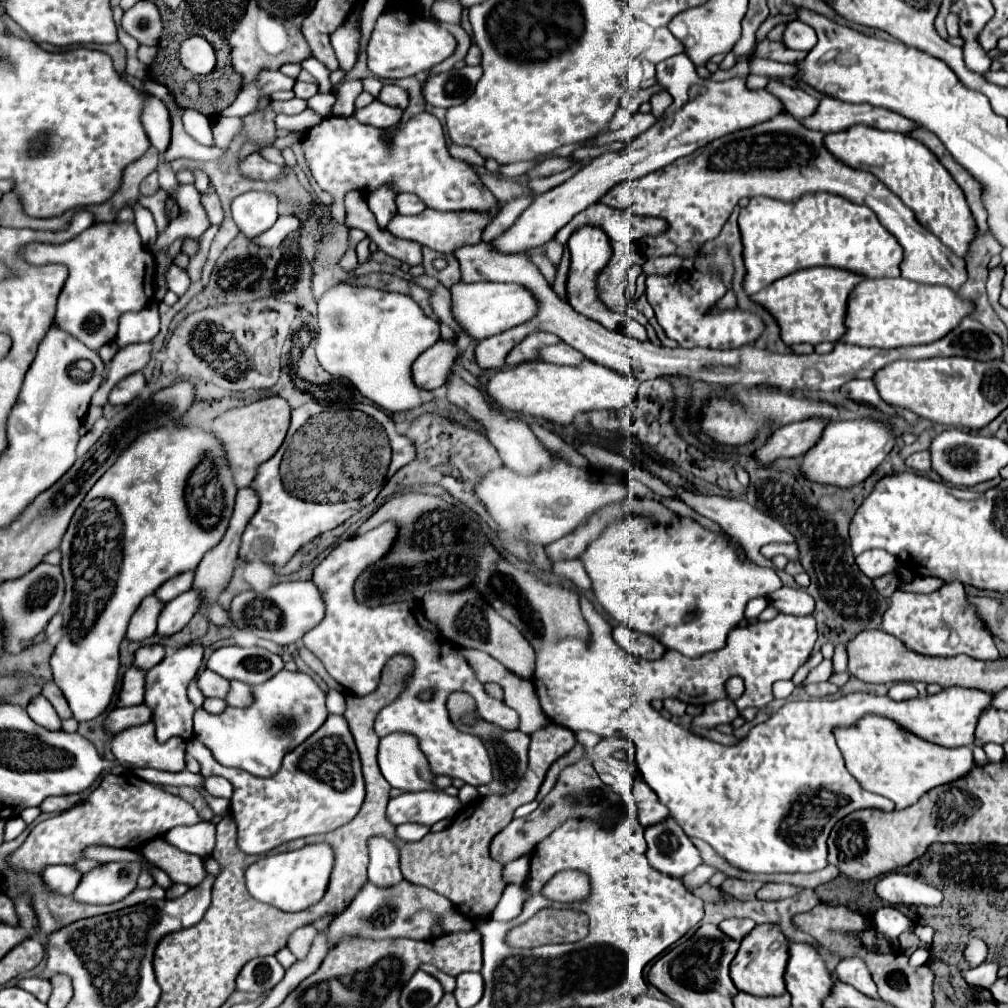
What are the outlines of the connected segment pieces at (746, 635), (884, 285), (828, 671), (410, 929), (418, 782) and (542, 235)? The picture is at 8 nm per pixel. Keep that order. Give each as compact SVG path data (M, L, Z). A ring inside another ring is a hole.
M581 596L581 612L591 630L589 644L567 638L551 642L537 652L537 668L533 674L533 682L543 712L551 722L565 726L573 732L587 730L599 734L601 738L611 738L613 734L631 738L631 742L637 748L637 766L641 770L643 780L659 796L659 802L669 808L671 816L679 822L679 826L693 838L701 838L707 844L711 844L717 854L721 854L733 866L745 872L771 874L821 870L827 866L827 836L837 820L845 818L847 814L859 808L879 808L887 812L895 808L891 800L863 790L859 782L847 772L843 756L835 744L833 726L855 724L865 714L879 714L895 720L903 728L933 744L947 748L971 746L975 740L977 720L981 712L985 712L993 702L993 694L989 692L959 686L945 688L935 696L917 696L903 702L895 702L889 696L873 696L865 692L853 692L834 700L789 702L781 710L777 710L773 718L769 718L763 724L757 724L741 744L723 746L713 740L693 736L685 728L673 728L673 722L663 718L661 712L657 712L650 702L663 699L663 696L664 699L673 698L680 692L683 702L706 705L727 698L725 682L731 676L741 676L745 682L745 690L735 700L735 706L741 710L763 708L773 698L773 682L789 680L797 672L797 668L809 660L813 644L817 640L813 616L779 614L771 622L751 622L745 628L735 628L729 634L725 648L701 658L687 658L675 650L667 650L659 660L643 660L623 652L623 648L615 644L611 636L611 626L585 596Z
M905 278L863 280L849 296L847 334L843 342L877 348L931 344L951 332L959 320L971 316L973 310L975 304L971 300L961 298L947 286L925 286Z
M823 660L815 670L811 670L811 674L807 676L807 680L803 684L809 684L809 682L821 682L821 680L827 680L829 676L833 674L833 662L831 660Z
M367 880L363 888L357 892L353 902L347 906L345 912L329 928L329 944L335 946L343 936L361 936L361 938L431 938L431 926L437 922L439 916L451 916L451 902L447 898L439 898L437 892L427 890L425 886L411 884L401 880L391 888L379 888Z
M391 734L381 738L377 754L379 770L393 788L401 790L427 790L431 788L433 774L419 744L409 734Z
M685 54L659 62L657 80L673 96L673 102L665 110L665 116L657 120L649 130L639 134L635 140L631 140L621 152L605 152L603 156L583 166L575 176L571 176L561 186L545 194L539 194L533 200L533 204L519 216L519 220L503 236L491 242L495 248L499 248L501 252L515 254L515 252L541 246L547 240L551 240L575 214L595 204L617 182L643 178L659 168L669 166L677 158L689 156L691 152L709 144L711 140L717 140L719 136L725 136L743 128L751 128L755 124L767 122L785 112L783 102L777 96L773 96L765 88L749 90L745 84L745 78L705 82L703 78L697 76L695 66Z

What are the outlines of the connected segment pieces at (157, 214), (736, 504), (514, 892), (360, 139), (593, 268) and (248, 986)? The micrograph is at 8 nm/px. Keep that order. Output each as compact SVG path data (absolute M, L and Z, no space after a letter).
M157 190L153 196L141 196L139 198L139 204L145 206L153 214L159 232L163 232L165 226L167 226L167 220L165 220L165 200L167 200L167 196L169 194L165 190Z
M671 486L671 488L675 490L677 498L681 502L685 502L691 510L695 510L697 514L717 522L723 532L727 532L729 536L737 538L741 542L741 546L745 548L747 556L758 566L774 567L772 561L767 560L760 553L761 546L771 544L771 542L793 542L795 540L777 520L771 520L769 516L763 516L763 512L751 508L751 504L747 504L743 498L733 498L733 496L701 496L701 494L693 494L693 492L689 492L685 488L679 488L679 486Z
M509 884L503 890L503 896L501 896L499 904L495 906L495 912L491 912L491 918L499 920L499 922L513 920L513 918L517 918L521 914L523 902L525 902L525 888L523 888L523 884Z
M433 114L413 116L407 124L391 128L393 144L383 142L383 130L361 124L355 116L331 116L307 130L303 148L317 184L333 197L331 213L340 211L340 203L349 190L373 192L381 184L391 184L395 192L417 194L427 206L441 212L485 212L499 208L497 198L483 188L479 176L463 160L451 158L441 122Z
M583 226L579 228L571 238L569 238L569 250L571 250L571 268L569 268L569 278L567 278L567 302L579 314L583 314L599 322L601 326L609 328L609 330L617 330L623 332L635 340L647 340L645 328L635 322L629 320L625 314L615 314L611 312L601 300L599 300L599 292L597 292L597 276L601 274L601 270L607 266L609 258L611 258L611 244L609 238L603 230L593 228L593 226Z
M263 956L263 958L249 960L237 978L237 990L257 992L257 994L267 992L283 980L283 974L285 970L277 962L275 956Z

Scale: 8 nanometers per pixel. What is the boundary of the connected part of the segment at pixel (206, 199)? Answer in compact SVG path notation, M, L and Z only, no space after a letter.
M211 184L209 190L201 196L201 204L203 204L203 208L205 208L207 216L209 216L209 222L215 224L215 226L219 226L219 224L223 222L223 208L221 208L221 202L219 202L219 196L217 196L213 184Z

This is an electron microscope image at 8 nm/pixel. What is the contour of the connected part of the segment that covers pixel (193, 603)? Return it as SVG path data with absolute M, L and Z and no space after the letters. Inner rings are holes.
M189 590L177 596L175 600L167 602L159 616L157 634L169 636L169 634L179 632L183 626L189 624L189 620L193 618L193 614L199 610L201 604L203 604L203 596L199 590Z

